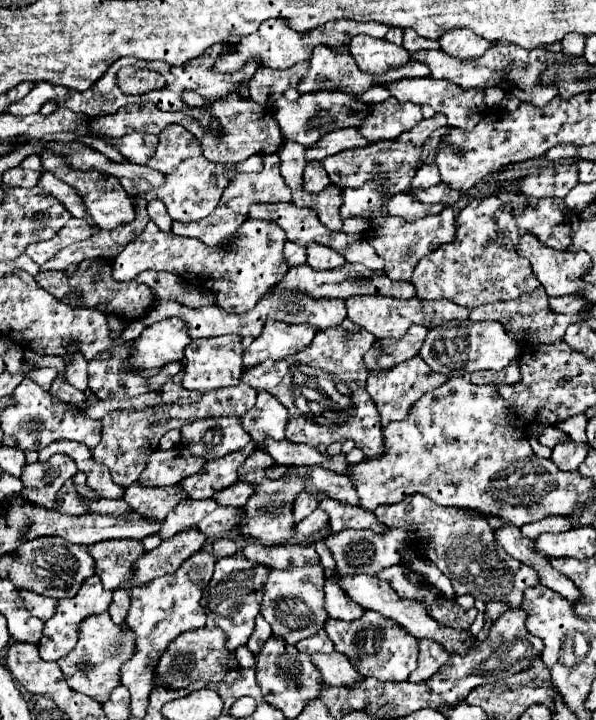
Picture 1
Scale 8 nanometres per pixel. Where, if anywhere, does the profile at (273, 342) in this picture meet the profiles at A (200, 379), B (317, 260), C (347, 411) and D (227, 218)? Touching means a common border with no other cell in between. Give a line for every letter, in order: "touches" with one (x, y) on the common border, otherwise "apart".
A: touches (242, 359)
B: apart
C: touches (284, 357)
D: apart

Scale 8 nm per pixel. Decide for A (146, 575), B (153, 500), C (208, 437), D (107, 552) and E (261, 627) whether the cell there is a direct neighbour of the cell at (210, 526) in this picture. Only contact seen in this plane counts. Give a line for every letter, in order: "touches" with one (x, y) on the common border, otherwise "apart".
A: touches (203, 533)
B: apart
C: apart
D: apart
E: apart

